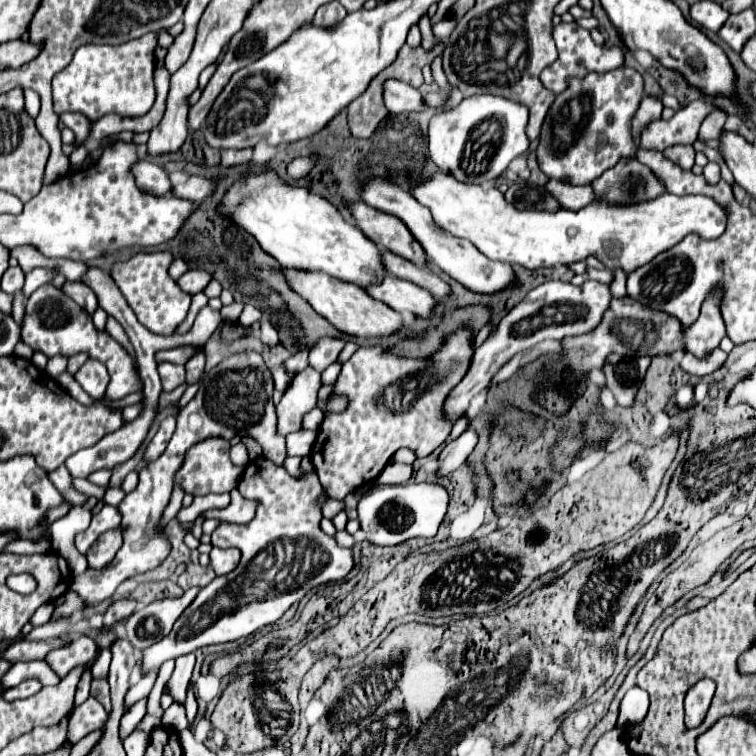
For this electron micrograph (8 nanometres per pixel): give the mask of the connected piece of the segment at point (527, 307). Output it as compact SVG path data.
M586 279L584 285L574 287L570 283L562 281L548 281L536 289L532 289L518 305L514 305L496 325L494 333L476 349L472 365L466 373L466 377L460 381L456 389L452 389L450 397L446 399L446 413L454 417L454 421L466 413L470 399L478 395L482 389L490 385L490 379L496 375L496 371L508 363L516 353L526 351L528 347L534 347L546 339L560 341L562 337L570 335L582 335L594 329L598 321L602 319L602 313L610 307L610 291L604 283Z

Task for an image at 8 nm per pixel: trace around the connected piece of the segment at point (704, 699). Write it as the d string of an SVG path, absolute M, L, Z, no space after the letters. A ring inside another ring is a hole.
M700 679L698 683L694 683L686 697L684 697L684 723L686 727L698 727L704 717L706 717L706 711L710 707L710 701L714 697L714 681L710 679Z

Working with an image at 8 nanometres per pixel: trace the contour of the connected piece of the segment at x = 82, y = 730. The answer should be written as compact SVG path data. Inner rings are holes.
M88 697L86 703L82 703L68 725L68 741L78 743L82 737L86 737L92 731L98 731L106 721L106 709L94 701L94 697Z

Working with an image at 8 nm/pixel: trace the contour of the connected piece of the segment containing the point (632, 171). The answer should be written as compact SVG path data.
M620 159L618 165L604 171L590 183L596 201L610 201L610 205L634 205L662 195L664 183L642 165L638 159Z

